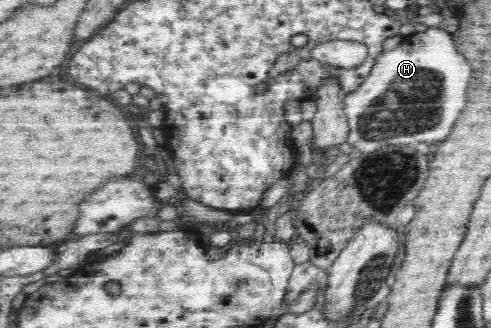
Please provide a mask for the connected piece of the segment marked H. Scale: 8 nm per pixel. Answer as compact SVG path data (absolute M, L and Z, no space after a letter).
M428 27L426 32L415 33L404 38L401 44L394 48L394 50L383 51L380 56L377 56L376 62L374 62L374 67L371 69L369 76L362 82L362 85L352 92L347 93L345 96L345 105L344 112L347 116L347 123L350 127L350 134L348 134L347 142L356 148L357 152L360 153L370 153L378 151L383 147L394 147L394 146L415 146L418 143L427 143L427 144L438 144L446 141L449 138L450 132L452 132L452 126L457 124L458 114L464 110L465 104L468 102L467 92L468 82L470 82L470 66L466 62L465 57L462 58L462 55L457 51L458 46L454 46L453 36L445 32L440 27Z

